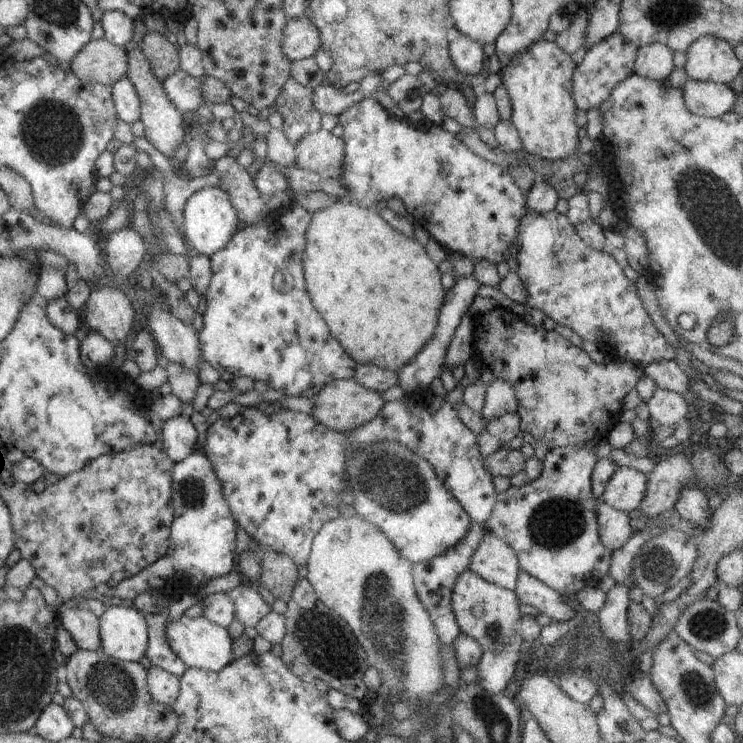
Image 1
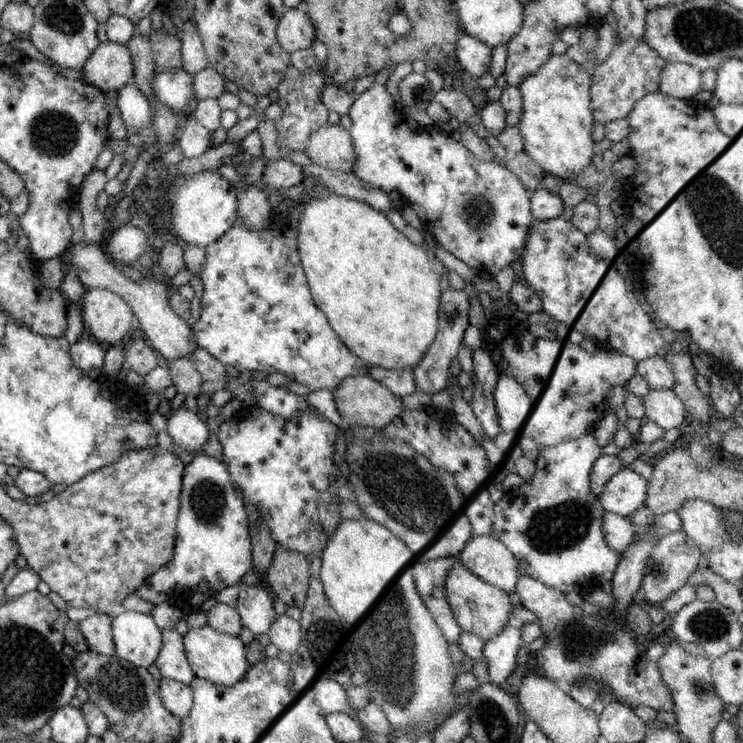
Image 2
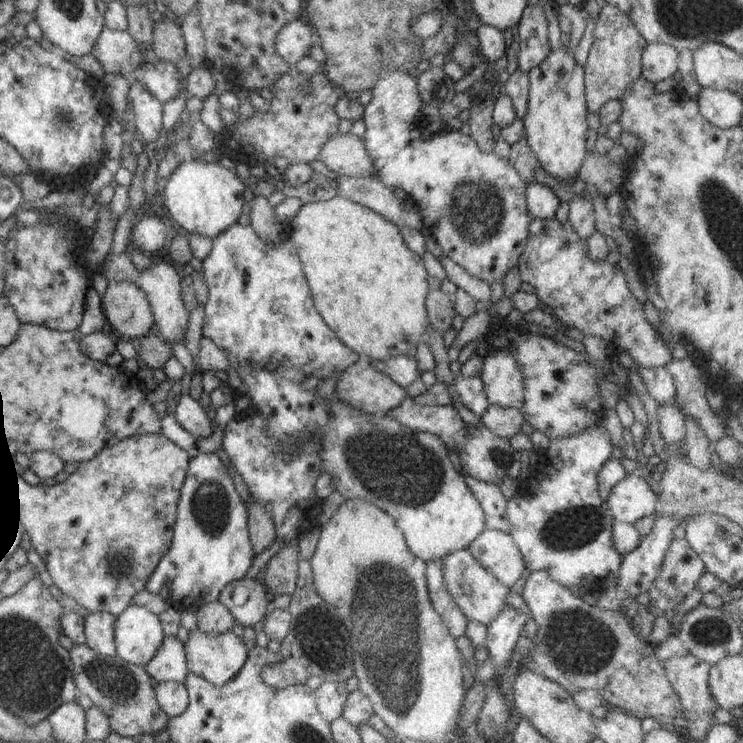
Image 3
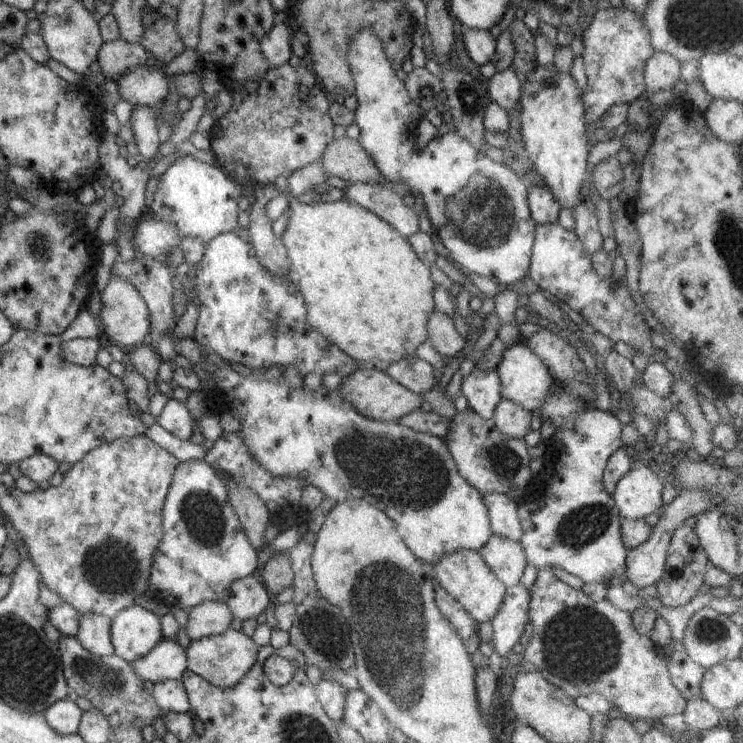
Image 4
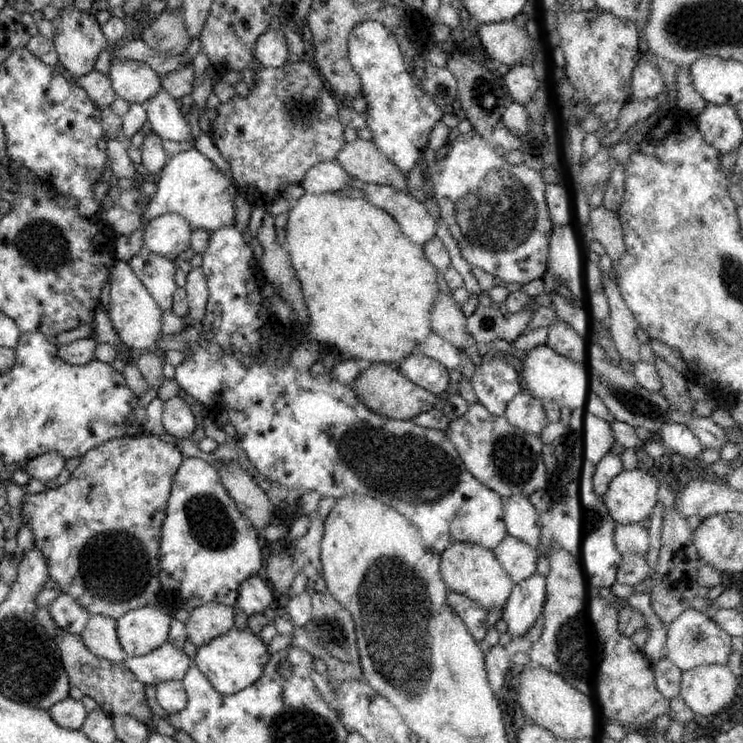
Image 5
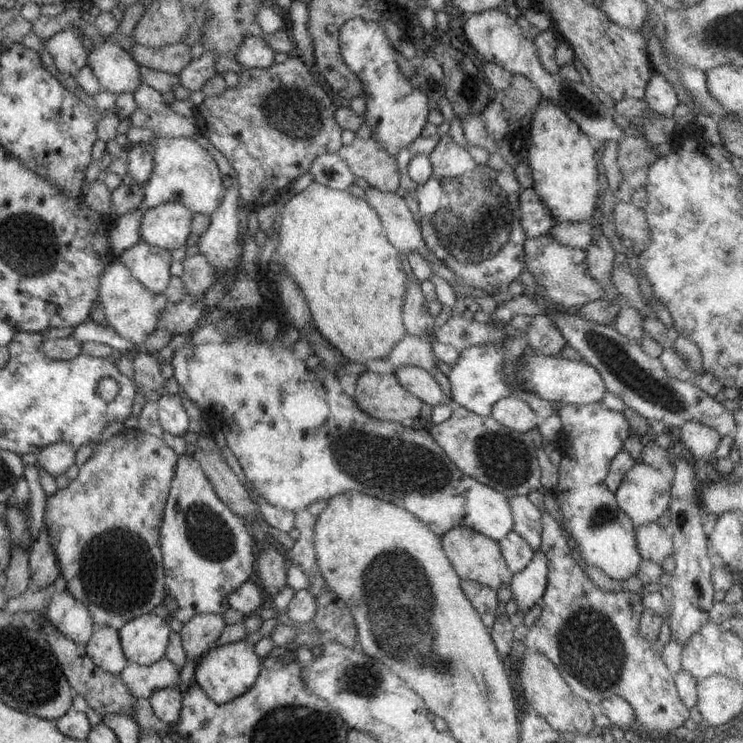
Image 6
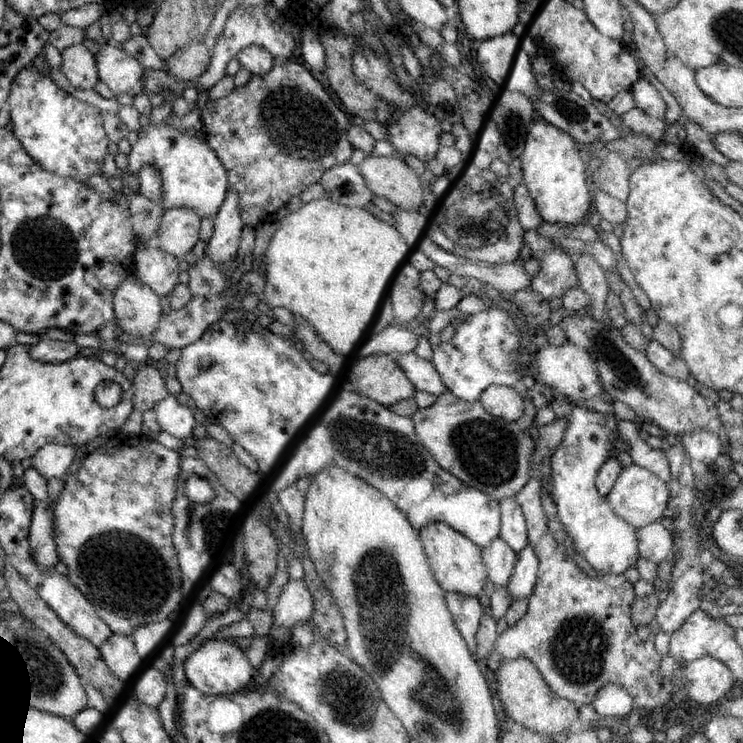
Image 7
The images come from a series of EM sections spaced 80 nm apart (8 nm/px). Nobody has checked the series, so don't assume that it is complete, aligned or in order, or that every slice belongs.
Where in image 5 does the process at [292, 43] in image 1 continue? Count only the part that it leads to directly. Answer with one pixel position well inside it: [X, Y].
[271, 50]

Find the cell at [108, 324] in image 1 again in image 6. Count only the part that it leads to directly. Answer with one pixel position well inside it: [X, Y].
[129, 308]

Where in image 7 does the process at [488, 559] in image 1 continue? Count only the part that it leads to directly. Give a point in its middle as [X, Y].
[500, 559]

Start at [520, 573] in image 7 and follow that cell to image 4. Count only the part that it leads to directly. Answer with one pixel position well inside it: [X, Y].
[508, 626]

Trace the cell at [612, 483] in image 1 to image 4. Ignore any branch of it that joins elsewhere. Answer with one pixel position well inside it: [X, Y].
[639, 493]

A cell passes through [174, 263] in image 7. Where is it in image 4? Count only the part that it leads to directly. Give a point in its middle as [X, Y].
[154, 281]

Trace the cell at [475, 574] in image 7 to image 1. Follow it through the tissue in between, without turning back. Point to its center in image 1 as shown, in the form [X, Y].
[490, 614]

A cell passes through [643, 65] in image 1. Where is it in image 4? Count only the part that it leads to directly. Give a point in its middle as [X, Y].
[663, 71]

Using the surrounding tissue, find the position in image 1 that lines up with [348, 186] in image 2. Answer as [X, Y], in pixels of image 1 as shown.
[348, 192]

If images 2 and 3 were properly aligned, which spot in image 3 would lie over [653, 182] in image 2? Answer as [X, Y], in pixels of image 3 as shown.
[639, 167]

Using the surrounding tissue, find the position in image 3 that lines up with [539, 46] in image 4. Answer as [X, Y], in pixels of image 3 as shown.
[550, 41]

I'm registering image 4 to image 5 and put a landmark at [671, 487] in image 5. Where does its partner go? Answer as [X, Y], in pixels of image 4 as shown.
[679, 486]

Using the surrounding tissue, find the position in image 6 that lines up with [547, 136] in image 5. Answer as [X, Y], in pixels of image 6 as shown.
[525, 136]

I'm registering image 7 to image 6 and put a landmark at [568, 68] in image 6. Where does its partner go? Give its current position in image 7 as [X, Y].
[556, 75]

